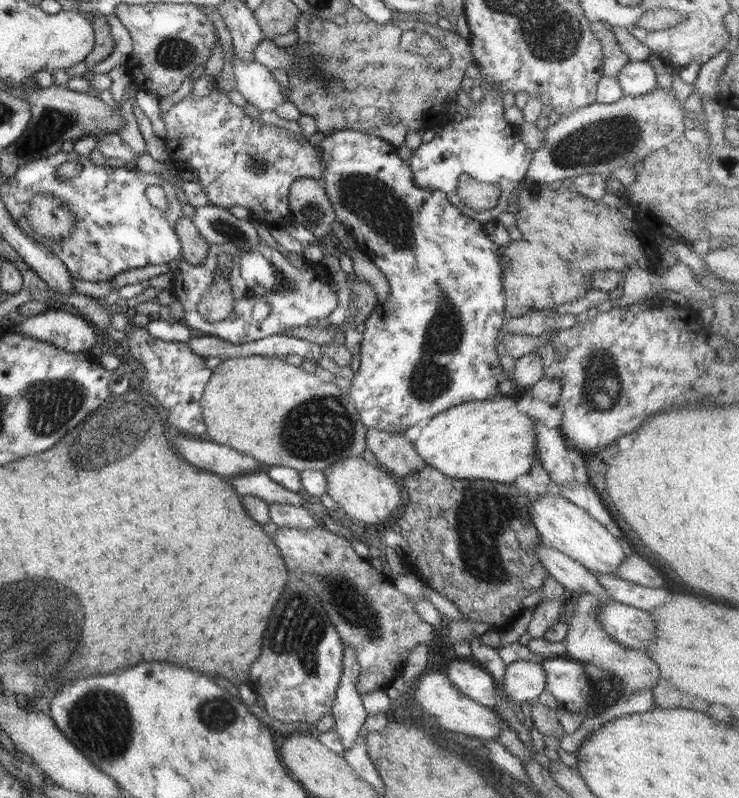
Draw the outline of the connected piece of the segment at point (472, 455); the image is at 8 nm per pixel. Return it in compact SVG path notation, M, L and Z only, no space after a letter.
M497 396L447 408L421 425L420 436L413 442L416 452L428 465L452 478L513 484L520 474L528 474L530 464L538 462L535 451L535 421L527 413L518 411L516 401L516 396Z

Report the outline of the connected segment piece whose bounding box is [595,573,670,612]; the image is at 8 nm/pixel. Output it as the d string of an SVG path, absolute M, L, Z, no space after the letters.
M596 573L598 582L605 588L605 591L618 602L635 606L635 608L652 612L658 606L664 604L669 598L668 588L646 588L616 575Z

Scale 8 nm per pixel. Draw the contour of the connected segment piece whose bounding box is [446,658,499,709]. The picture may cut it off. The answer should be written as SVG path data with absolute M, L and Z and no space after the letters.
M457 658L448 664L446 674L450 682L468 698L485 707L496 708L494 694L499 683L475 661Z

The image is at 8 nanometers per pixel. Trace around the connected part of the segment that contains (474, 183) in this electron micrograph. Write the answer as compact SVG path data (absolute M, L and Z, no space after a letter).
M468 175L459 178L455 191L466 206L476 211L489 211L502 198L500 186L480 182Z

